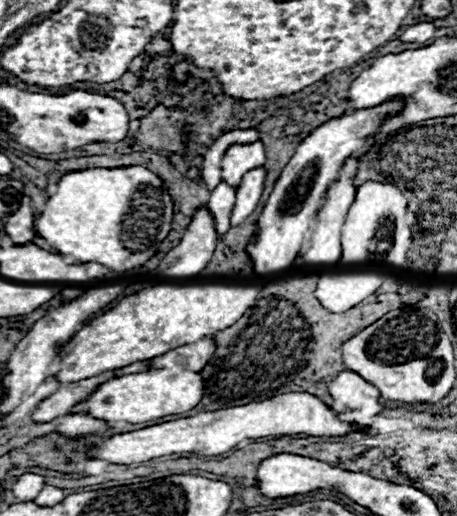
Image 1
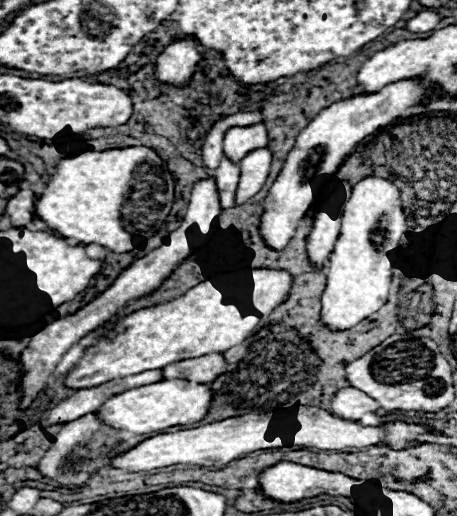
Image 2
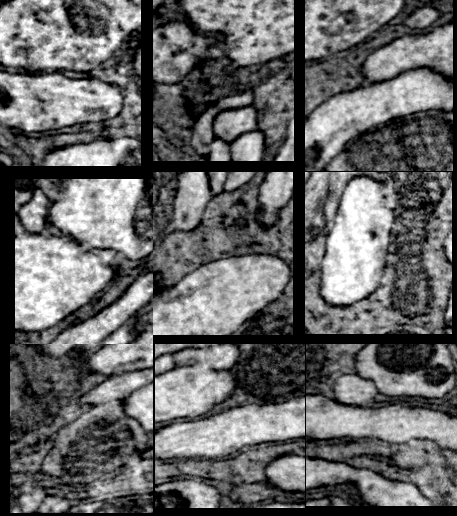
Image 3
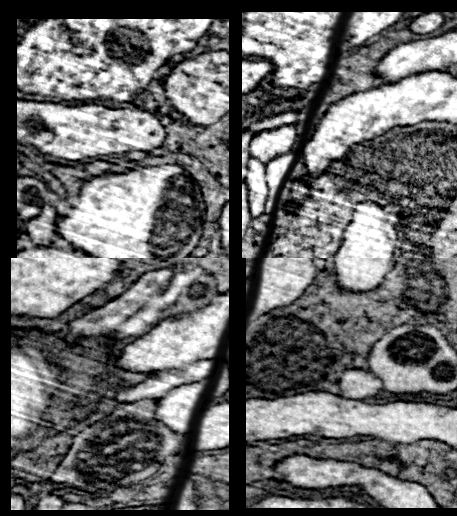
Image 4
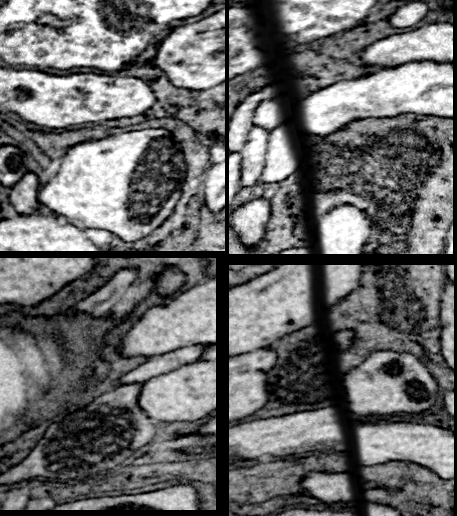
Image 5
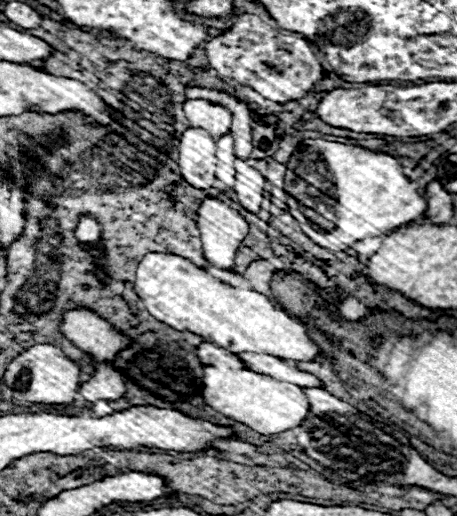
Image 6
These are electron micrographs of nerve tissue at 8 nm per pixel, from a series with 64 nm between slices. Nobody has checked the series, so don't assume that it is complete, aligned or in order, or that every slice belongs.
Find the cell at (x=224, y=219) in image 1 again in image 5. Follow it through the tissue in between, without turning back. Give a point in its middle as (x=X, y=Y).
(x=254, y=161)

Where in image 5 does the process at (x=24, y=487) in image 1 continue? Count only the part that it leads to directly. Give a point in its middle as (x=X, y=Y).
(x=16, y=502)

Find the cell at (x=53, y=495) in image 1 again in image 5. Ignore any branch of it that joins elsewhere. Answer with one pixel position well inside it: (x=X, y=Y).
(x=40, y=505)

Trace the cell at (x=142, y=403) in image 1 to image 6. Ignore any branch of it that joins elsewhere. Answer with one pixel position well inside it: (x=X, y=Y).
(x=270, y=407)

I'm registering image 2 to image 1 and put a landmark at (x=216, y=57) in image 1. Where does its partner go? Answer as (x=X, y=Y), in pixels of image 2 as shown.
(x=217, y=45)

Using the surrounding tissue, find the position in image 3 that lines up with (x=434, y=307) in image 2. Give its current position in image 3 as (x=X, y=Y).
(x=428, y=296)

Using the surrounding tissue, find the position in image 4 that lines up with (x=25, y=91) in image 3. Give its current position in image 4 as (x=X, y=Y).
(x=61, y=118)

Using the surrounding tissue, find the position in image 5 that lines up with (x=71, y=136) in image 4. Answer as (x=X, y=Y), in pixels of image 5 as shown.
(x=57, y=103)

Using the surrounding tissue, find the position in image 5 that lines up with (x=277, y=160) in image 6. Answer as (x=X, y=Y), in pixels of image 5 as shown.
(x=195, y=148)

